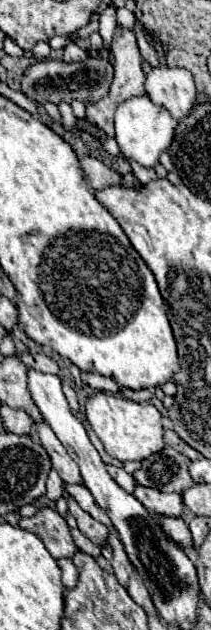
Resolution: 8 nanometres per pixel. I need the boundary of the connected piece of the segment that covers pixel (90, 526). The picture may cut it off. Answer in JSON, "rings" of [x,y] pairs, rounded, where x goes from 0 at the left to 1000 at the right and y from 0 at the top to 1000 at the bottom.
{"rings":[[[336,786],[318,789],[318,798],[327,798],[327,814],[365,824],[374,843],[384,843],[393,849],[412,849],[441,862],[498,865],[498,856],[507,856],[507,849],[517,849],[517,840],[488,837],[488,830],[450,827],[431,817],[412,817],[412,814],[355,798],[355,792],[346,792]]]}

